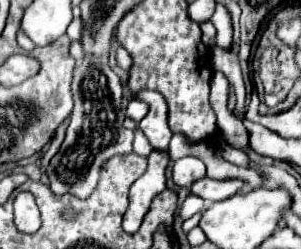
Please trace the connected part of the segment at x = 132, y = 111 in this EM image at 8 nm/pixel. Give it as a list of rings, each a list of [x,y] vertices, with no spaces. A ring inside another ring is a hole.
[[[132,98],[132,100],[128,102],[126,110],[124,110],[124,114],[126,114],[128,118],[132,118],[134,122],[140,122],[140,120],[146,116],[146,112],[148,112],[148,106],[146,106],[142,100],[136,100],[136,98]]]

